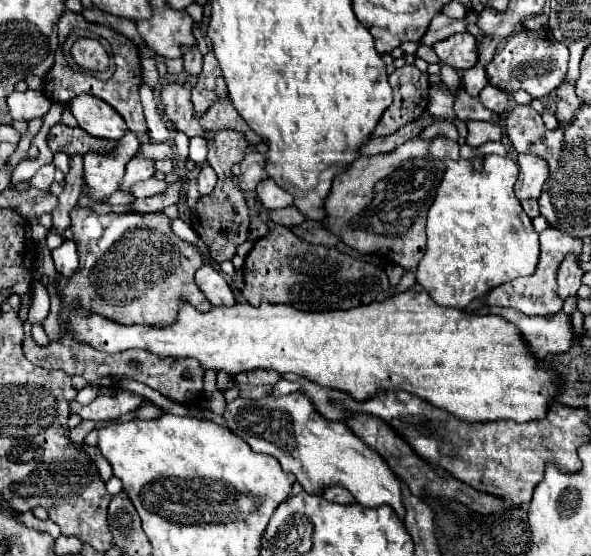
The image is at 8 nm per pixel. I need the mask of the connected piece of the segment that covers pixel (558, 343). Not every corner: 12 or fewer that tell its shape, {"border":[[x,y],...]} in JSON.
{"border":[[481,308],[513,322],[529,348],[545,358],[569,352],[571,316],[525,316],[511,308]]}

